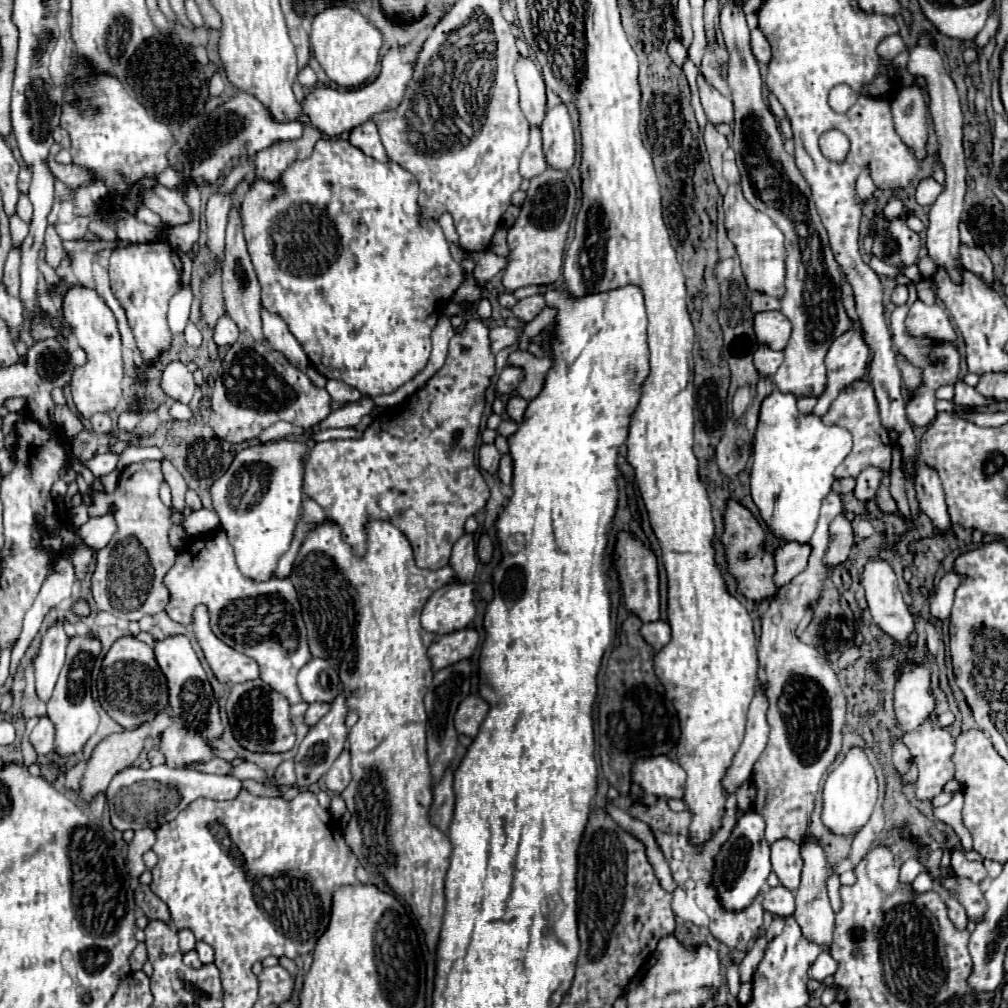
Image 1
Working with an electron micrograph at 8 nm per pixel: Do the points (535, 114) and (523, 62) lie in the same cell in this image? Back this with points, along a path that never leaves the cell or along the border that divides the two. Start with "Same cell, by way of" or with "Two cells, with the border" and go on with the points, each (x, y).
Same cell, by way of (537, 112)

